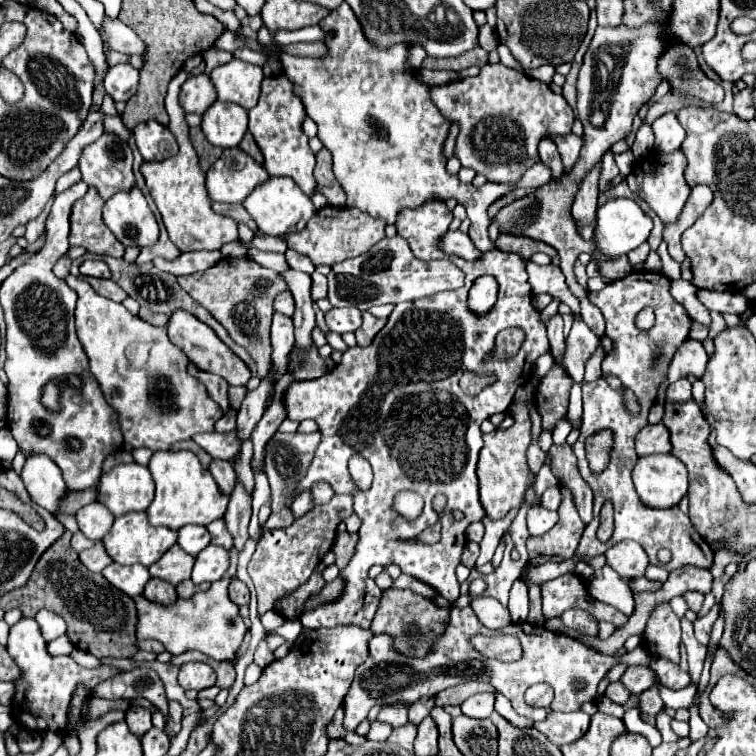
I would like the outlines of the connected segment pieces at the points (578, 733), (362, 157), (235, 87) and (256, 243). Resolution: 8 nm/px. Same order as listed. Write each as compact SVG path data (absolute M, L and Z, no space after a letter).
M581 710L547 714L543 722L537 722L537 730L543 732L557 746L565 746L579 740L587 732L587 728L589 716Z
M345 2L337 10L333 10L327 18L323 18L319 26L325 32L333 32L333 36L325 40L325 44L329 46L329 54L325 58L315 60L315 58L297 58L289 54L283 54L279 58L281 58L287 78L295 84L295 92L303 100L307 116L313 118L319 126L319 134L317 134L319 140L333 154L333 172L335 172L337 182L343 186L347 194L347 206L359 208L361 212L373 218L383 218L387 224L393 224L395 216L403 208L417 208L429 198L439 198L439 200L457 198L457 202L461 202L467 208L467 216L471 220L469 238L473 240L475 248L481 252L495 248L495 244L491 244L489 234L487 234L487 228L491 224L491 218L487 216L487 206L517 186L539 188L547 184L551 180L551 168L543 162L537 162L513 186L489 182L481 188L475 188L471 184L461 184L457 176L447 174L445 170L447 160L443 158L443 152L441 152L451 124L433 106L429 98L429 86L421 86L419 80L413 76L413 70L405 66L409 46L395 44L383 52L373 48L367 42L353 10Z
M235 58L229 64L217 66L211 72L211 80L217 88L217 100L233 102L251 110L261 92L263 72L259 66Z
M255 236L251 242L241 242L239 240L239 244L243 248L247 248L247 250L257 248L257 250L263 250L263 252L281 252L281 254L287 250L283 240L281 238L273 238L273 236Z

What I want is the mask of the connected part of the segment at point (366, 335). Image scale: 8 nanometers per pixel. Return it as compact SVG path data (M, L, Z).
M363 312L363 324L359 326L359 330L355 330L357 344L359 344L359 346L371 344L371 340L377 336L377 332L379 332L383 326L385 326L385 320L375 318L371 312Z

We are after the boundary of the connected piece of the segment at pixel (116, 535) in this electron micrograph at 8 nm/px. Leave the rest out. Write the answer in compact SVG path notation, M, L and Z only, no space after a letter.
M129 512L129 514L123 514L123 516L115 518L109 534L103 536L103 546L105 546L107 554L113 558L113 562L117 562L117 564L137 564L139 562L143 566L151 566L175 542L177 542L177 532L169 530L169 528L151 526L147 522L145 512Z

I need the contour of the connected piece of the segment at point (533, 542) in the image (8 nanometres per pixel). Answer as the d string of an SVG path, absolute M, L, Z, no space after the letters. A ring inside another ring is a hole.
M561 486L561 506L559 506L559 522L541 536L529 536L529 564L543 562L563 562L573 556L579 538L583 534L585 524L581 522L571 492Z

